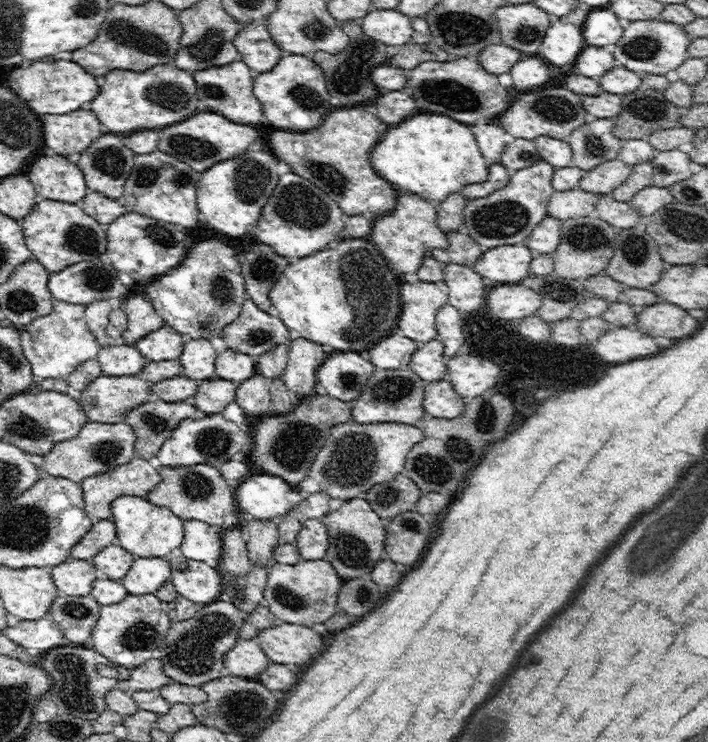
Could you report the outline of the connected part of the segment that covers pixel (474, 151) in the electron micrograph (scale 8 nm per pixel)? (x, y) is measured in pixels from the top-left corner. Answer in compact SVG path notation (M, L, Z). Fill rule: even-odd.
M442 114L412 116L410 120L400 124L396 130L392 130L392 134L384 134L382 142L376 144L376 148L372 150L372 166L382 178L392 182L398 188L398 192L410 190L410 192L420 194L427 201L437 204L448 195L460 193L469 184L486 182L489 175L489 166L483 154L478 150L470 128Z

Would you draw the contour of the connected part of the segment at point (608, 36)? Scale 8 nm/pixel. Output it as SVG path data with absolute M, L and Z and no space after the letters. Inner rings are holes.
M591 8L583 25L586 45L613 47L623 35L624 28L612 8Z

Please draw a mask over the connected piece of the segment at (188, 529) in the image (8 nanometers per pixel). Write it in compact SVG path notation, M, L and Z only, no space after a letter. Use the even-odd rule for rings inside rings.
M196 519L185 520L184 538L179 546L186 558L218 568L223 547L220 529Z

